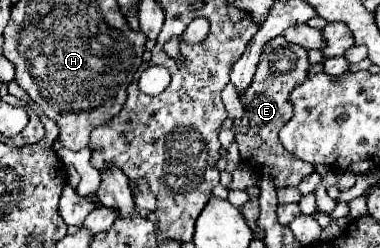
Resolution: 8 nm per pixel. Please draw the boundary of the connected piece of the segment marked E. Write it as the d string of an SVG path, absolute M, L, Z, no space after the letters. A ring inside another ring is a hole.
M276 37L270 43L264 45L262 57L258 61L258 69L254 75L254 81L248 89L242 91L242 105L244 115L240 119L234 119L234 141L238 143L242 163L252 167L256 175L270 175L276 187L296 187L300 171L314 169L310 163L304 163L298 159L298 171L294 171L292 161L294 155L290 155L278 141L278 131L290 121L292 117L292 103L290 103L290 91L308 77L308 55L306 49L300 45L288 43L284 37Z

